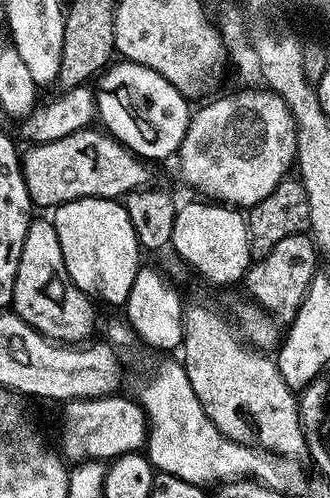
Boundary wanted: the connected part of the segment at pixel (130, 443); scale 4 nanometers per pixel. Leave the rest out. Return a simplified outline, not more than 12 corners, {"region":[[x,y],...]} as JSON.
{"region":[[136,399],[64,405],[66,461],[112,462],[146,447]]}

